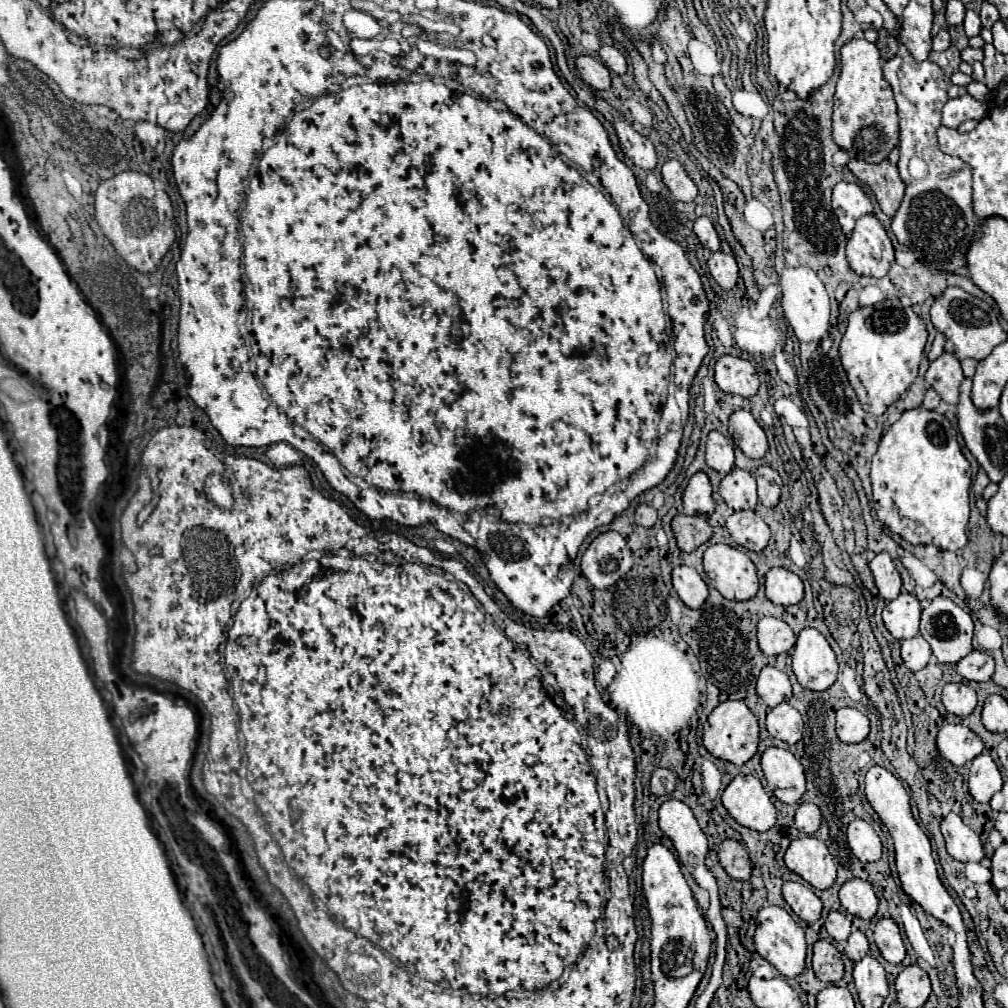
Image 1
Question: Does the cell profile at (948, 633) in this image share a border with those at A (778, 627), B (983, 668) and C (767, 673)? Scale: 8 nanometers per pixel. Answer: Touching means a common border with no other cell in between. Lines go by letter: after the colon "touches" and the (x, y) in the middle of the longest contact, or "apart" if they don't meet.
A: apart
B: touches (963, 657)
C: apart

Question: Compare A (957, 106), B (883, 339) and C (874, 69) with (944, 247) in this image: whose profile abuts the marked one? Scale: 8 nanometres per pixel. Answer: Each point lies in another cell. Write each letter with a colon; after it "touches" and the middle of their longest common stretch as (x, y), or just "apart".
A: touches (940, 112)
B: apart
C: touches (894, 101)

